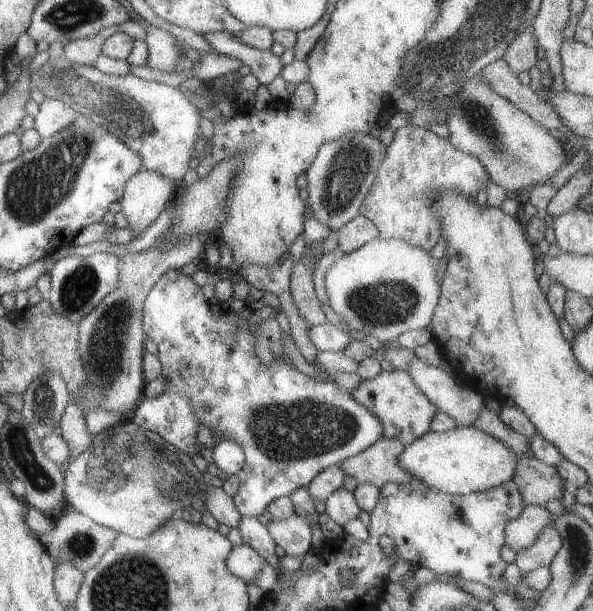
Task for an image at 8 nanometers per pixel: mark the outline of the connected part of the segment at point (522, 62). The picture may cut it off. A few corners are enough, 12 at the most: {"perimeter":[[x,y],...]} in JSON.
{"perimeter":[[531,28],[511,42],[503,61],[519,75],[538,61]]}

